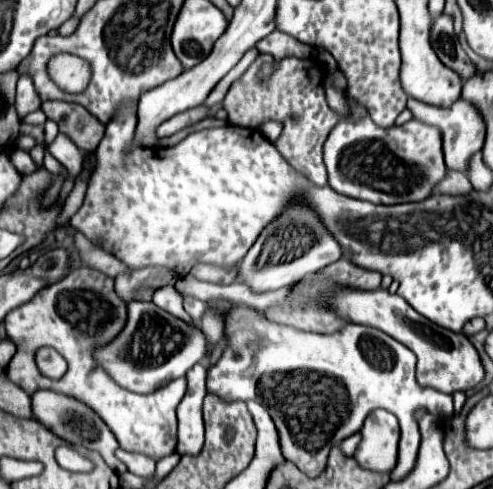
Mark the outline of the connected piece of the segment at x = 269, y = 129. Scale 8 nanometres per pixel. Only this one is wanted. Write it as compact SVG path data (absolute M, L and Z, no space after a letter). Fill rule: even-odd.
M265 122L265 124L259 126L259 130L265 134L265 138L269 142L275 142L281 136L281 126L277 122Z

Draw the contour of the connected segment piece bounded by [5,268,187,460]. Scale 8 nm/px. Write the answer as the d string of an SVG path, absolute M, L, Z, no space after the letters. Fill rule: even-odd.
M77 268L67 274L63 280L39 290L33 300L11 310L5 316L7 336L17 344L15 358L7 364L5 372L27 394L33 394L41 388L49 388L71 396L87 404L115 434L119 446L127 452L139 452L159 460L177 446L177 416L175 408L183 400L187 390L187 380L177 378L165 388L159 388L151 394L135 394L121 388L107 376L103 366L95 360L93 350L105 346L109 340L119 336L127 322L127 306L117 296L113 288L113 278L97 272L93 268ZM41 346L55 348L67 360L67 372L59 380L49 380L41 376L35 366L35 352Z

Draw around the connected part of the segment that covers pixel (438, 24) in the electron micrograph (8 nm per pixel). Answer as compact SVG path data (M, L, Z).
M437 16L433 20L431 26L431 46L435 50L435 54L439 56L439 60L451 68L453 72L457 72L463 80L469 80L477 74L475 64L467 58L467 54L463 52L455 32L453 32L453 20L451 16Z

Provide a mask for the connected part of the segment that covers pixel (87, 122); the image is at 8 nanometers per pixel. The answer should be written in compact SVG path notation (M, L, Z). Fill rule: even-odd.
M47 100L43 102L41 110L47 114L47 118L55 120L59 124L59 132L67 134L85 154L93 152L103 138L105 126L79 104Z

